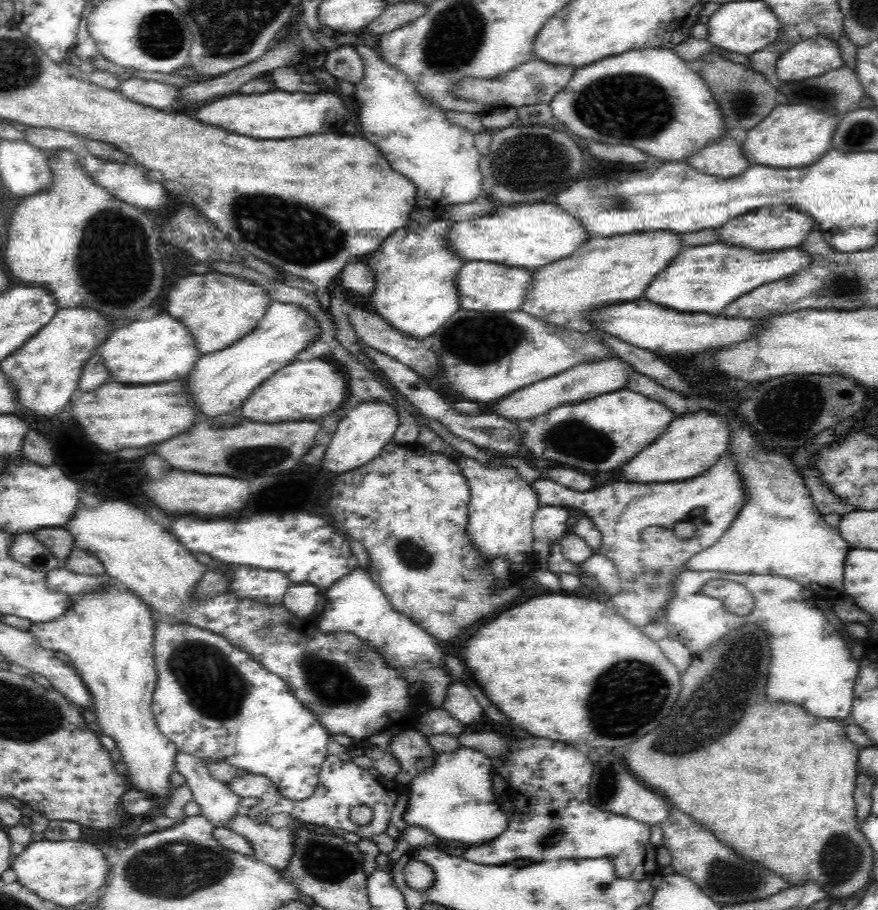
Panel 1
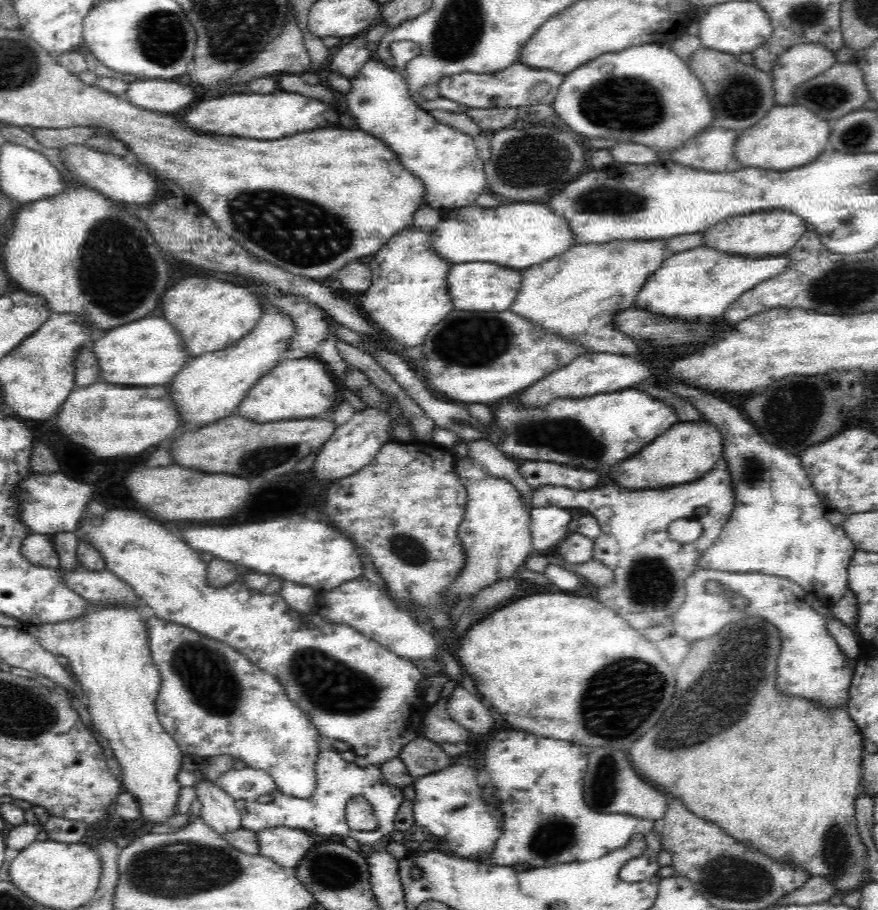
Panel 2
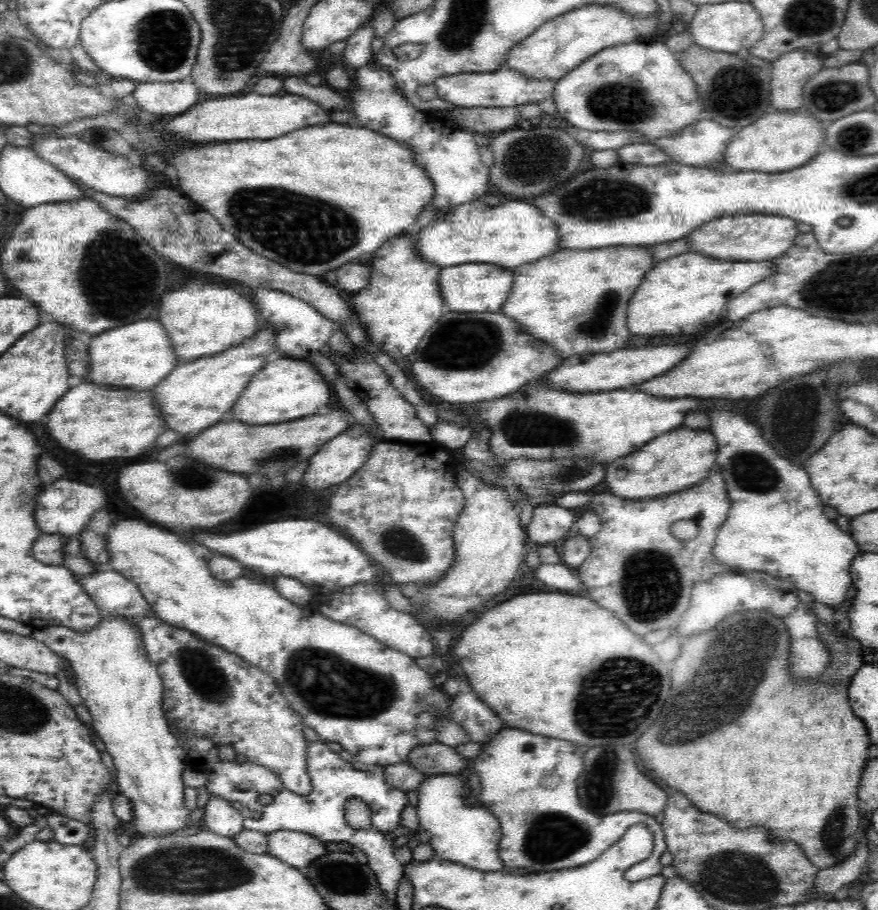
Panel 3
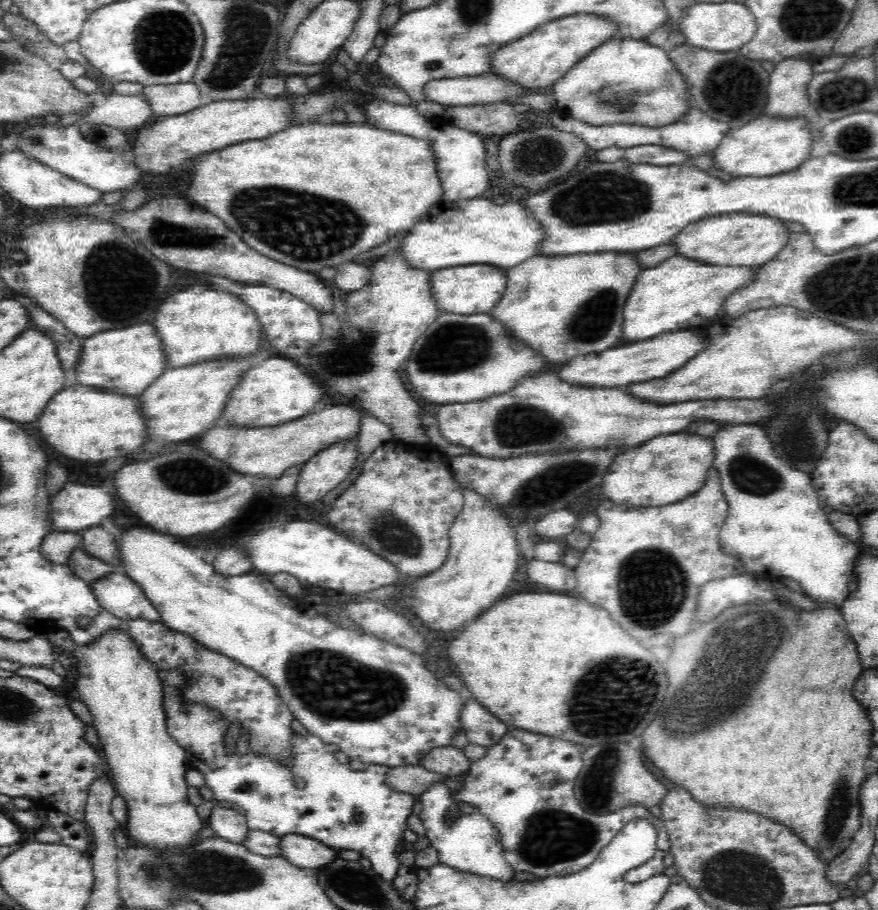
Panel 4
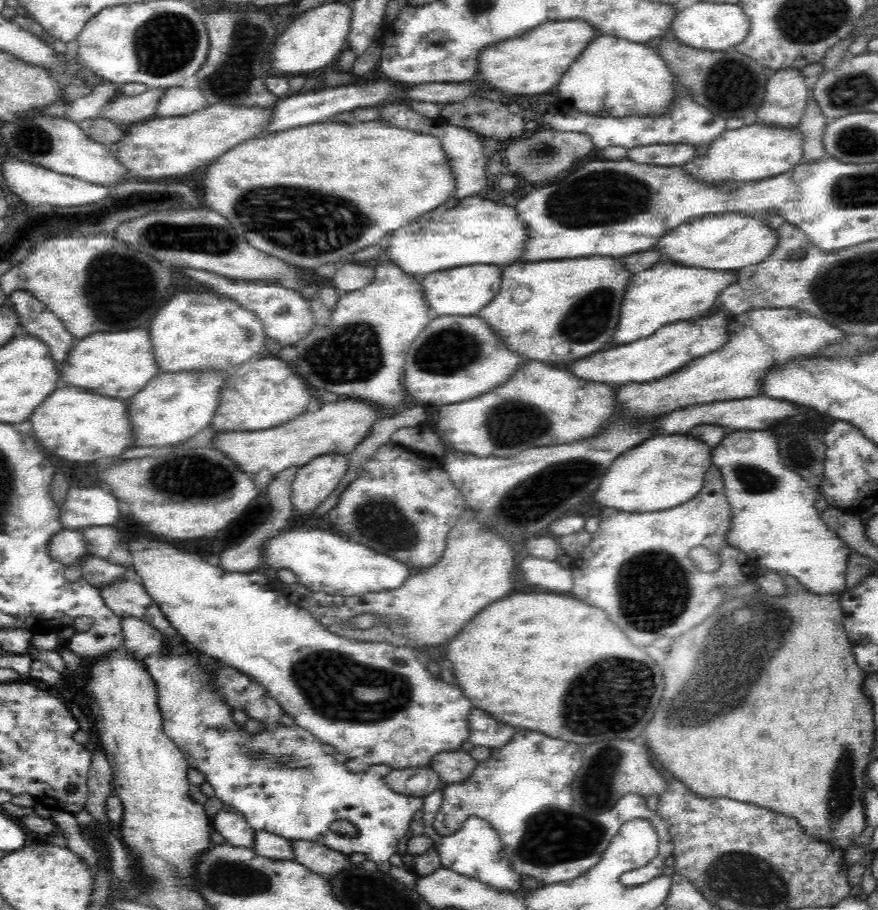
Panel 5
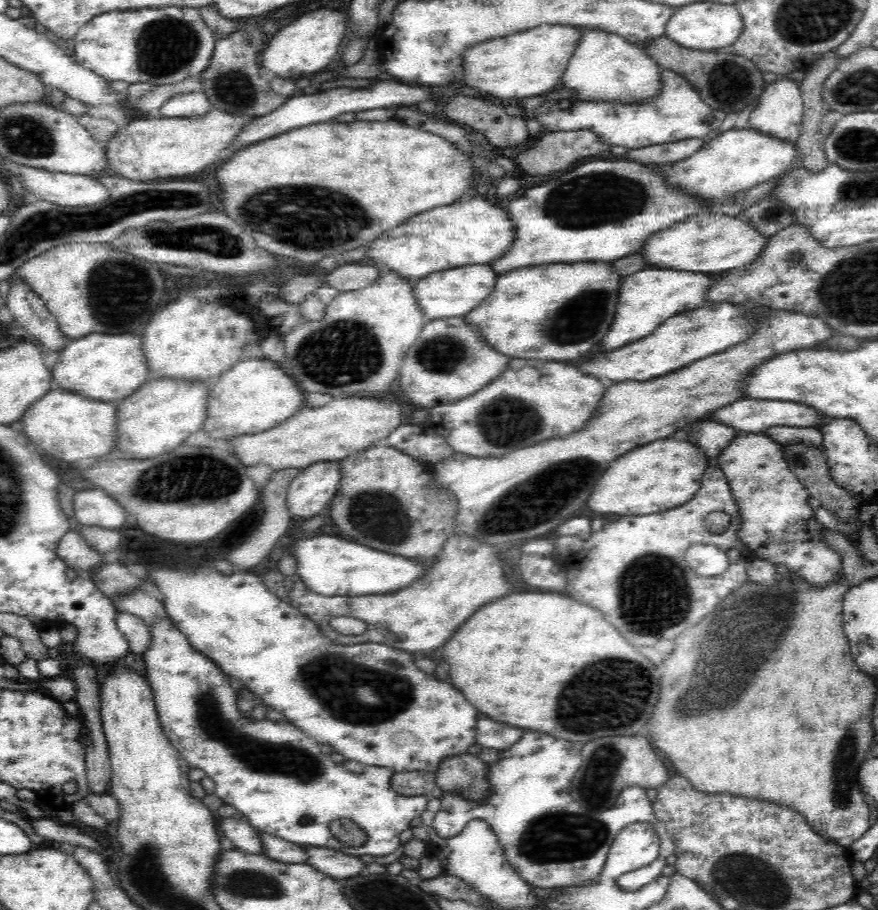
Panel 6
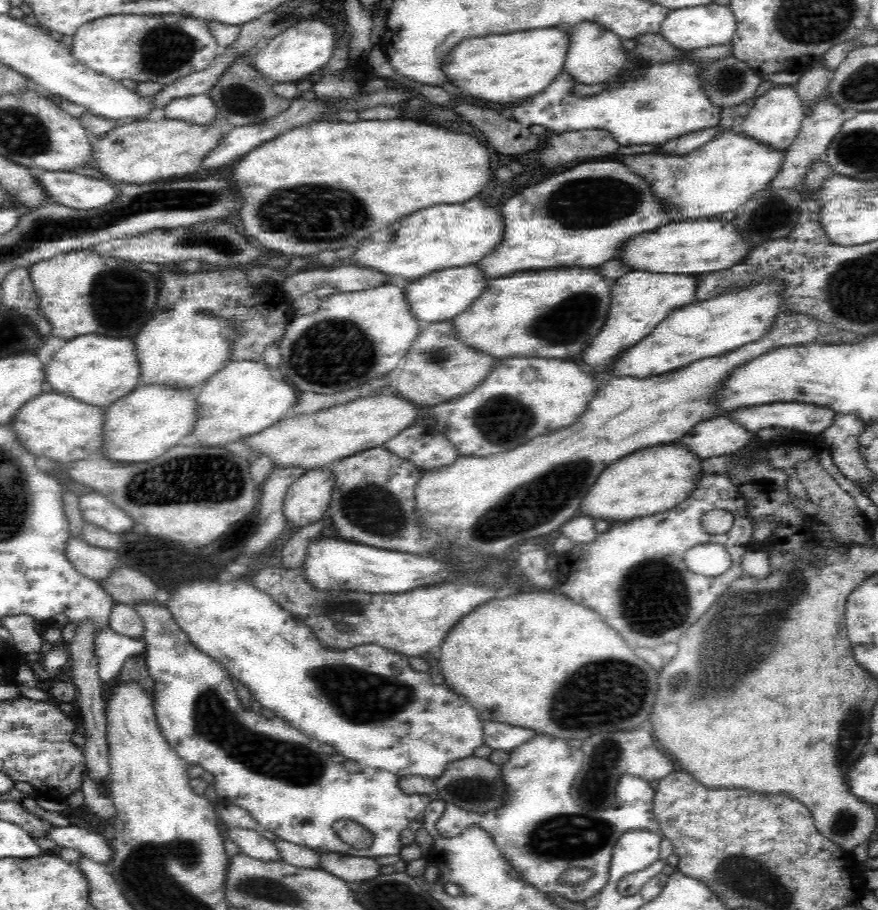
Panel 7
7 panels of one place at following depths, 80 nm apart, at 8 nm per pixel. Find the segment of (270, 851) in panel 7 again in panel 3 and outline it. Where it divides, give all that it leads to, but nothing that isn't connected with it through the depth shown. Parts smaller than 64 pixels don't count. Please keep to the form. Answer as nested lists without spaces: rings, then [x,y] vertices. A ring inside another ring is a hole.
[[[209,793],[209,798],[203,807],[202,821],[212,832],[232,838],[242,830],[245,818],[238,809],[230,805],[230,801]]]

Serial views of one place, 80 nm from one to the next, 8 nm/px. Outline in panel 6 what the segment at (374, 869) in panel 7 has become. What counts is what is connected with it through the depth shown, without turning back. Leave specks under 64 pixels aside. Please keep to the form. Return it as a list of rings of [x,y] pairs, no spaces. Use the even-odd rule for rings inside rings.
[[[302,846],[306,864],[335,880],[356,876],[362,872],[364,862],[345,852],[318,846]]]

